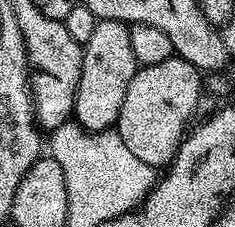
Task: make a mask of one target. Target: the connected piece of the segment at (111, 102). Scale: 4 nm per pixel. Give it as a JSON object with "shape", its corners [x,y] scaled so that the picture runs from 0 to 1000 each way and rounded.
{"shape":[[[413,84],[383,167],[349,207],[349,326],[332,344],[315,529],[366,581],[455,581],[494,542],[553,344],[570,344],[587,295],[570,216],[553,207],[553,119],[511,88]]]}

